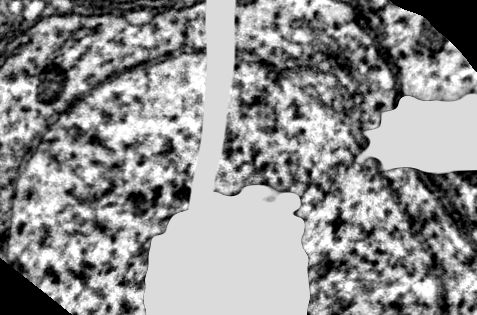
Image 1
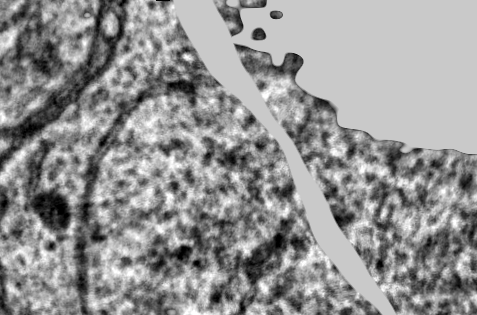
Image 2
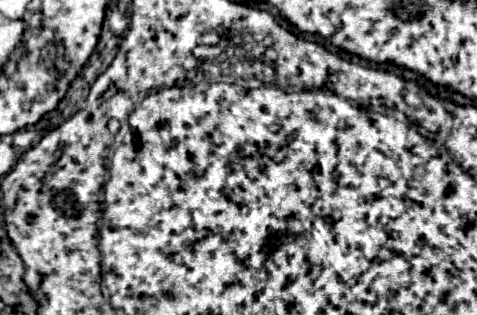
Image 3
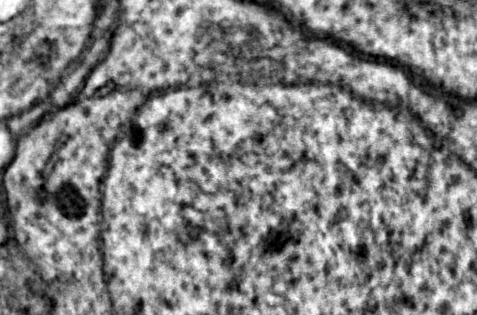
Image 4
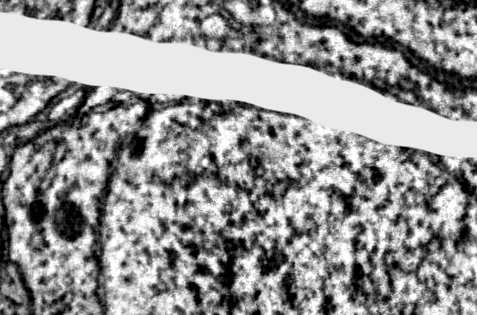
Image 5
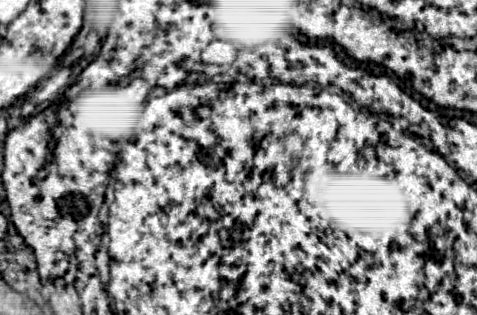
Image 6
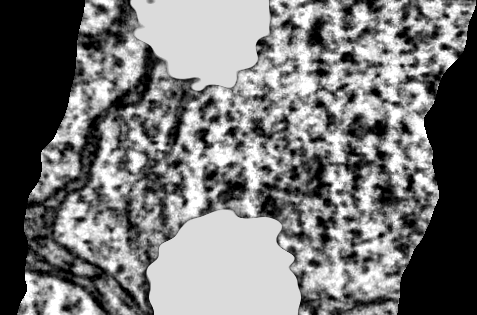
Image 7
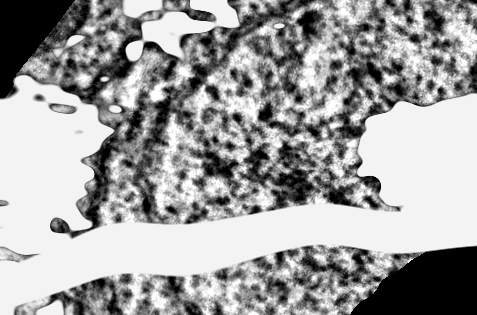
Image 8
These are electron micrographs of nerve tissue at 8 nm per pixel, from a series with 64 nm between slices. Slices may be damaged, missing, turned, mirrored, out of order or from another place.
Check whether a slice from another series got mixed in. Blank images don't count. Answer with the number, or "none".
none

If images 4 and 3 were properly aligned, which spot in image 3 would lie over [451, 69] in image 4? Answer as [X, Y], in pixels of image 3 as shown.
[444, 73]

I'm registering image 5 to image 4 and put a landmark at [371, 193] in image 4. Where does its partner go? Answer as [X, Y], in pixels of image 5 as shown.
[366, 214]

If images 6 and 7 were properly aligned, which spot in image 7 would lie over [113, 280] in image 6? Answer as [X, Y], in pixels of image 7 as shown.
[339, 301]

